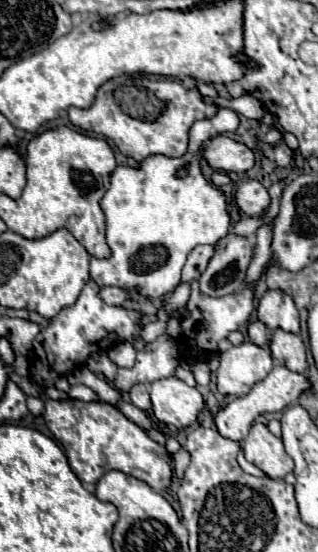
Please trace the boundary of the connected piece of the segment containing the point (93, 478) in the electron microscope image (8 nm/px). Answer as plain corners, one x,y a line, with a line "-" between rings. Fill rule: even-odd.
45,400
43,420
53,438
63,446
71,470
81,482
95,484
105,472
121,470
147,482
153,490
165,492
171,486
173,470
171,456
165,446
157,444
135,422
127,420
115,406
107,402
81,402
81,400

